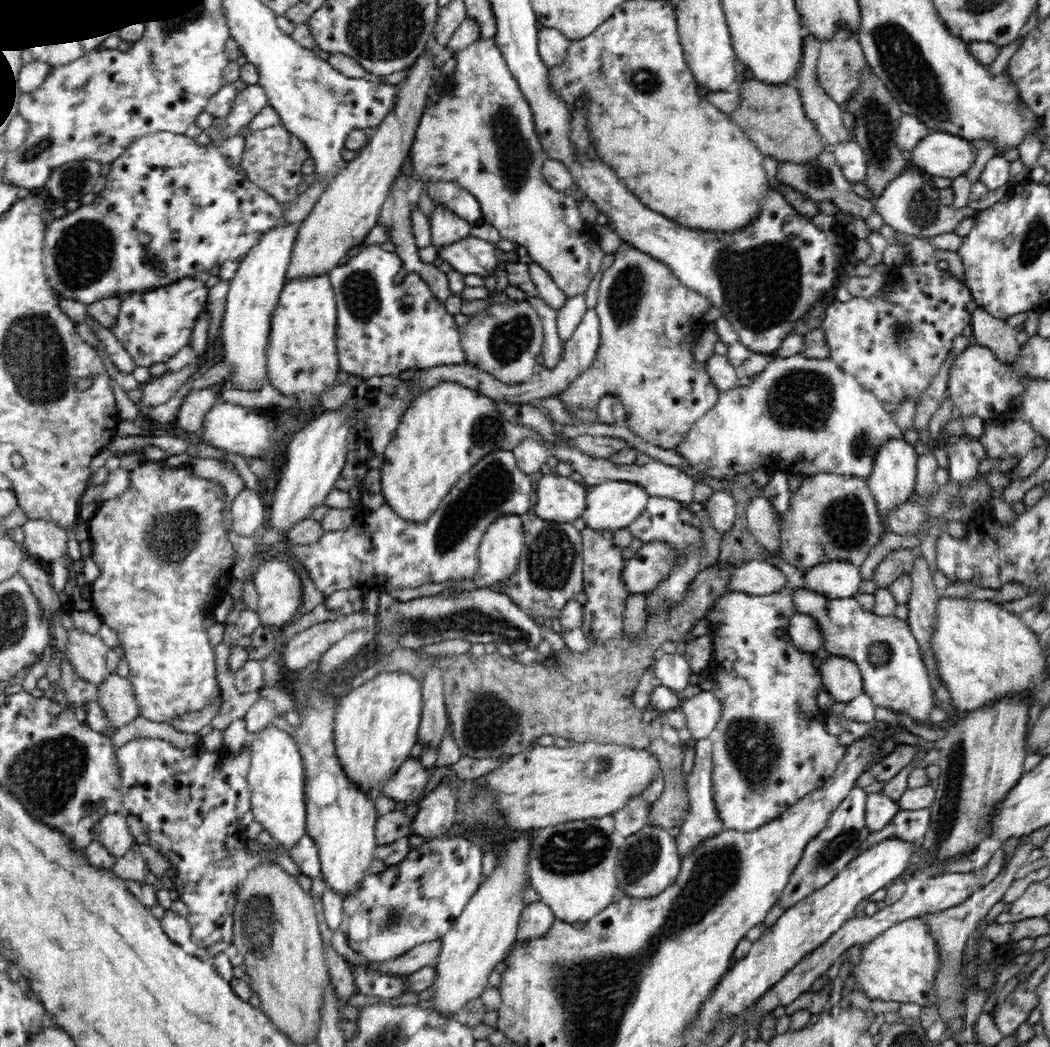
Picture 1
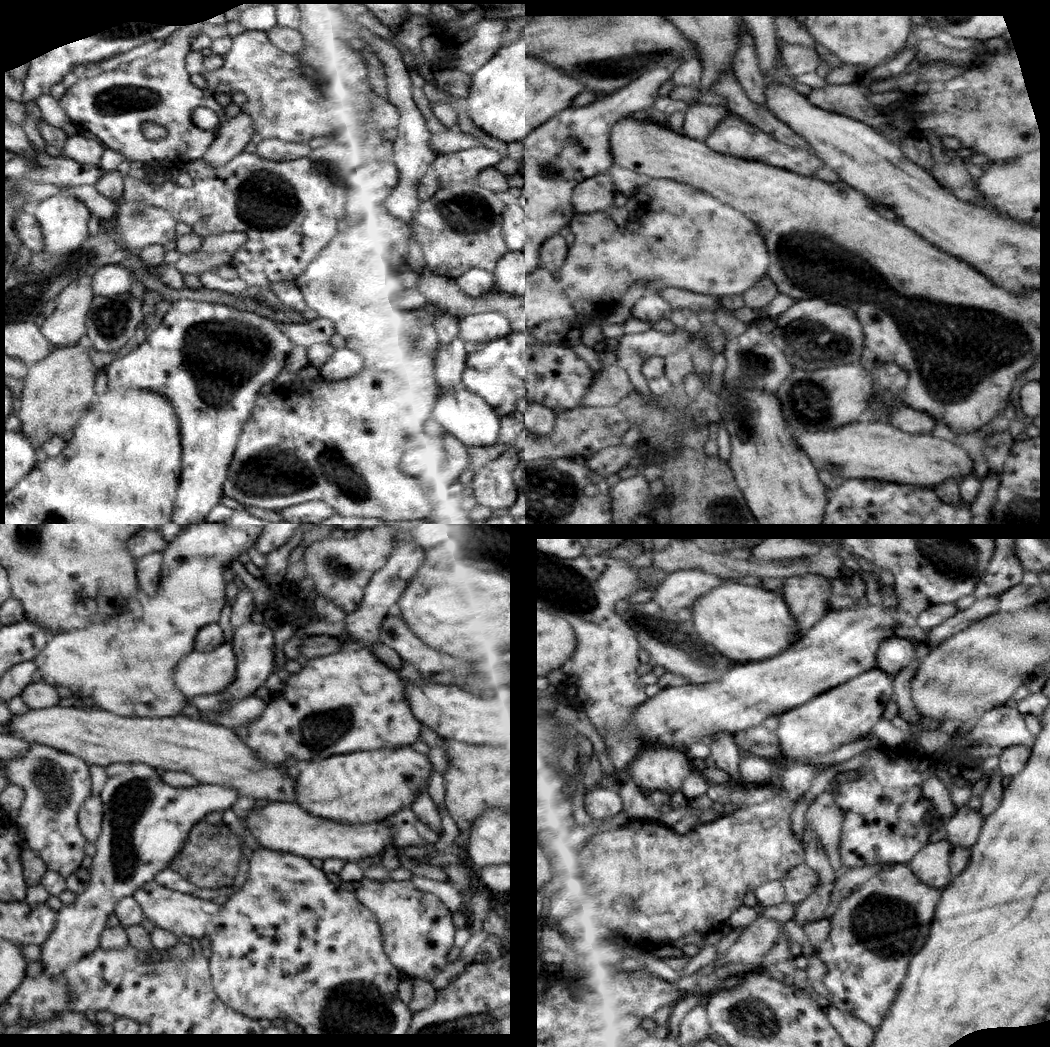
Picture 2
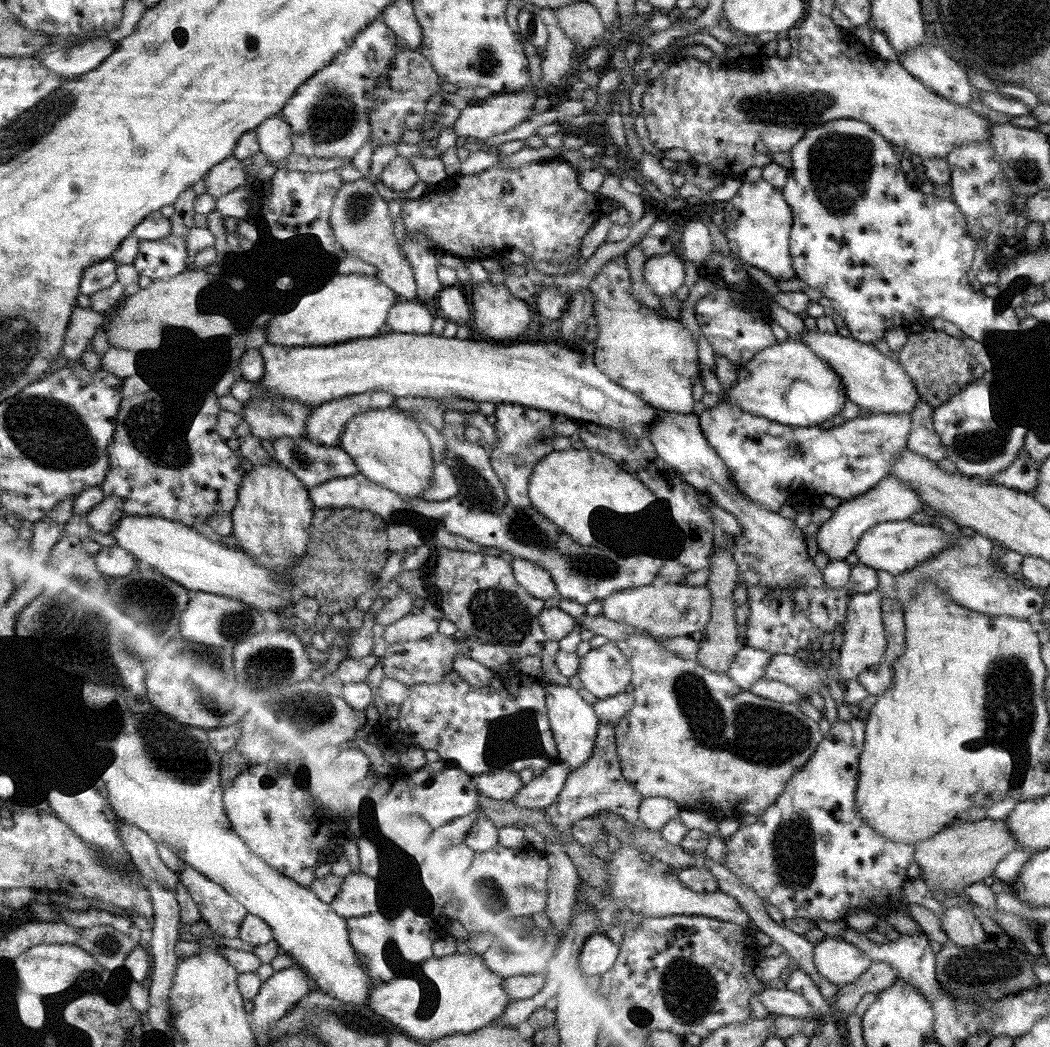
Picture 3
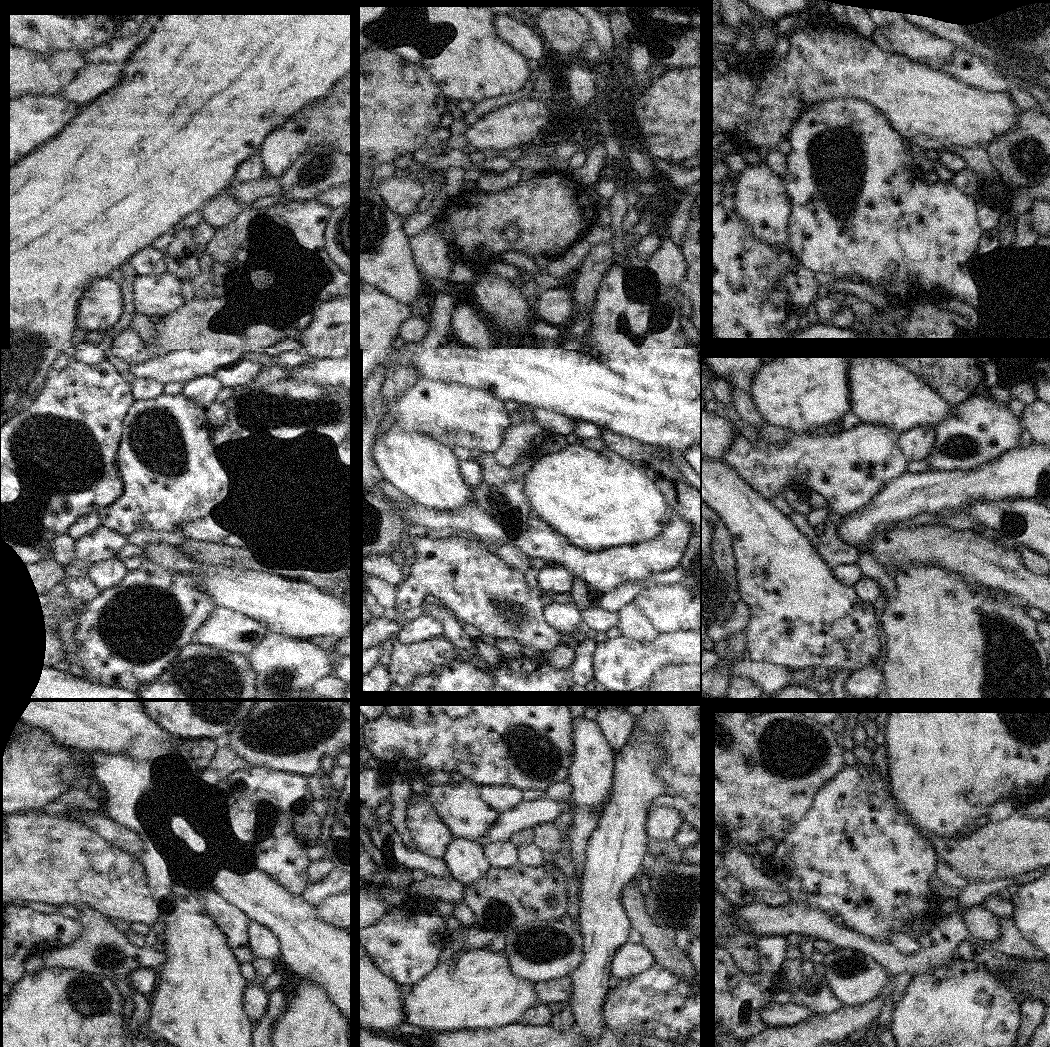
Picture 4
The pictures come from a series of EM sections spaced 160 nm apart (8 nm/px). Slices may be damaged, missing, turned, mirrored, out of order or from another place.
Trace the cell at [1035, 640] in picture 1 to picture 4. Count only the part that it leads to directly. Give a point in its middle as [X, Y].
[478, 991]

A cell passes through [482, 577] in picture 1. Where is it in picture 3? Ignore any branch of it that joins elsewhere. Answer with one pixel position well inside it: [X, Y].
[534, 579]

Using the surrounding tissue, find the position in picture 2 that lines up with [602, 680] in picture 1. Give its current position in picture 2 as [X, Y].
[650, 418]

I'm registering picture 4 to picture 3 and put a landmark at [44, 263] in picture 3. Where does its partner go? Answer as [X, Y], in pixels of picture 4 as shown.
[45, 296]

